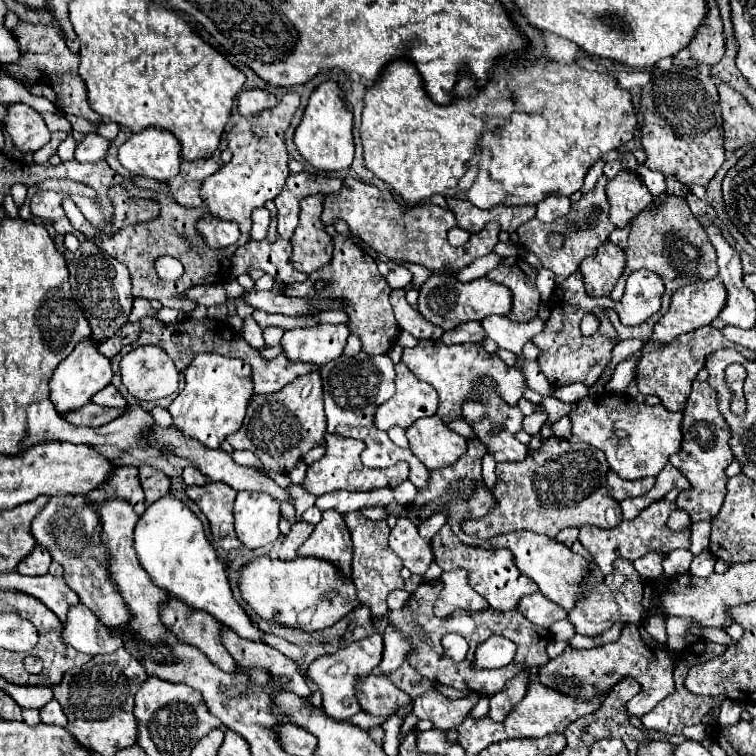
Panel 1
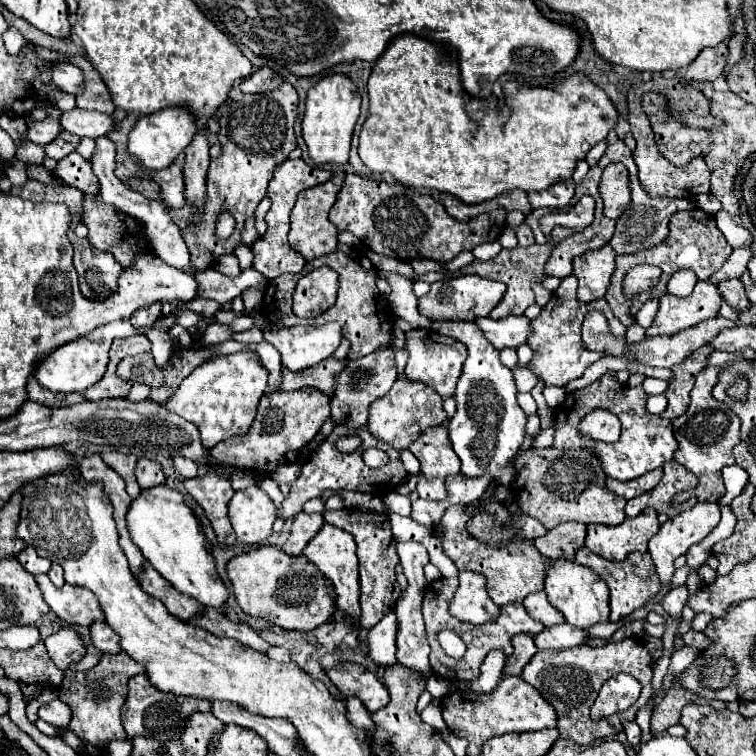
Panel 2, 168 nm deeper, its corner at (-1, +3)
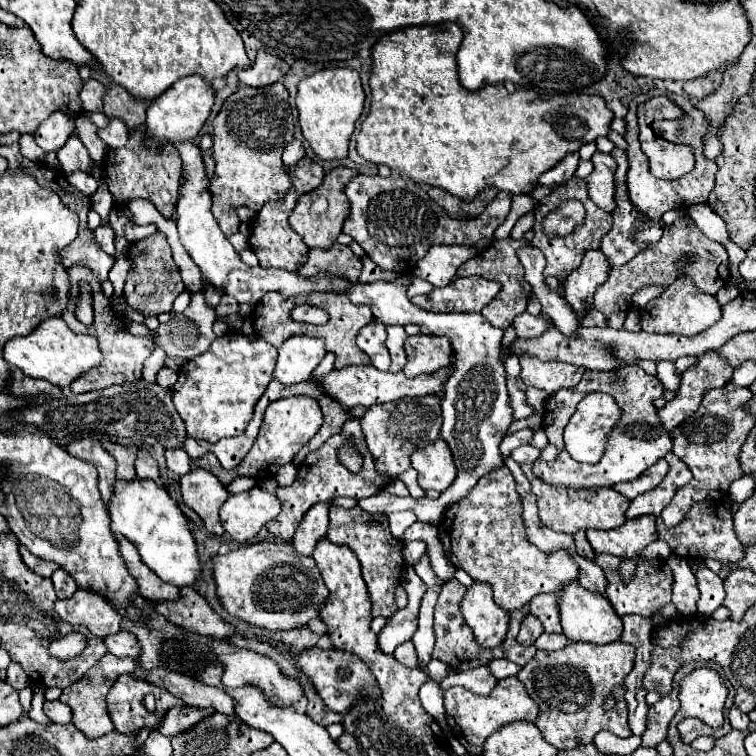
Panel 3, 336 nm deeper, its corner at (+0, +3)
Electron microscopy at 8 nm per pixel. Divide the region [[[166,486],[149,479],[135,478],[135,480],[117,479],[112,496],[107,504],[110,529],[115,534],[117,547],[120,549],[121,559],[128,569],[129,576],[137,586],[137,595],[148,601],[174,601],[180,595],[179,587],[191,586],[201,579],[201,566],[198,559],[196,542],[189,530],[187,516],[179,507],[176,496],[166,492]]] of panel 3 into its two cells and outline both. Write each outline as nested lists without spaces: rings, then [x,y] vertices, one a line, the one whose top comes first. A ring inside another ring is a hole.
[[[117,479],[107,504],[110,529],[115,535],[122,535],[129,543],[134,543],[142,562],[161,580],[177,587],[196,588],[197,581],[201,579],[196,542],[176,496],[172,498],[166,489],[160,482],[149,479]]]
[[[115,535],[117,547],[120,549],[121,559],[128,569],[129,576],[137,586],[137,595],[148,601],[174,601],[180,595],[179,587],[161,580],[142,562],[134,543],[129,543],[122,535]]]

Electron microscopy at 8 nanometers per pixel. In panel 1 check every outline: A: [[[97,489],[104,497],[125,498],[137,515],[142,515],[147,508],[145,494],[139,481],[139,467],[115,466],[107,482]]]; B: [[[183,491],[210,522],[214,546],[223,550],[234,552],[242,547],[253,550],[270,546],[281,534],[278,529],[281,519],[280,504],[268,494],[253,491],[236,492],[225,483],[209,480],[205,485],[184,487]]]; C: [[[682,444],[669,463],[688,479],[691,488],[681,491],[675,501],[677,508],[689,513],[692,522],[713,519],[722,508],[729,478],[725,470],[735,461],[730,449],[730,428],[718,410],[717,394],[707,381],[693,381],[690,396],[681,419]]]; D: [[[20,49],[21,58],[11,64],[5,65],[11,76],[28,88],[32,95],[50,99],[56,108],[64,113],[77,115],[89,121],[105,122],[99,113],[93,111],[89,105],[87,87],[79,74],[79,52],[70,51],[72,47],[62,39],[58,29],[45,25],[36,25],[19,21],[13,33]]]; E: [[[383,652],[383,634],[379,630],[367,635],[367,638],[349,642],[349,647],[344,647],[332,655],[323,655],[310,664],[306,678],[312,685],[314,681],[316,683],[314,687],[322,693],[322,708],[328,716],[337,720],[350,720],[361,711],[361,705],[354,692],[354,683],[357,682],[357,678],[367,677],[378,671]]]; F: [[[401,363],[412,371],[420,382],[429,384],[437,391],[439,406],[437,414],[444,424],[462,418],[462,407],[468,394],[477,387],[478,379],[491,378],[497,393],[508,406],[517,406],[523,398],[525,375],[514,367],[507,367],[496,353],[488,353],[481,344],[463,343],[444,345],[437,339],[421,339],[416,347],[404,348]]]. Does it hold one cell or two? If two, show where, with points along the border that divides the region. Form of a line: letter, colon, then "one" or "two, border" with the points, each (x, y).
A: one
B: two, border (237, 492), (232, 505), (233, 527), (236, 537), (243, 546)
C: one
D: one
E: one
F: one

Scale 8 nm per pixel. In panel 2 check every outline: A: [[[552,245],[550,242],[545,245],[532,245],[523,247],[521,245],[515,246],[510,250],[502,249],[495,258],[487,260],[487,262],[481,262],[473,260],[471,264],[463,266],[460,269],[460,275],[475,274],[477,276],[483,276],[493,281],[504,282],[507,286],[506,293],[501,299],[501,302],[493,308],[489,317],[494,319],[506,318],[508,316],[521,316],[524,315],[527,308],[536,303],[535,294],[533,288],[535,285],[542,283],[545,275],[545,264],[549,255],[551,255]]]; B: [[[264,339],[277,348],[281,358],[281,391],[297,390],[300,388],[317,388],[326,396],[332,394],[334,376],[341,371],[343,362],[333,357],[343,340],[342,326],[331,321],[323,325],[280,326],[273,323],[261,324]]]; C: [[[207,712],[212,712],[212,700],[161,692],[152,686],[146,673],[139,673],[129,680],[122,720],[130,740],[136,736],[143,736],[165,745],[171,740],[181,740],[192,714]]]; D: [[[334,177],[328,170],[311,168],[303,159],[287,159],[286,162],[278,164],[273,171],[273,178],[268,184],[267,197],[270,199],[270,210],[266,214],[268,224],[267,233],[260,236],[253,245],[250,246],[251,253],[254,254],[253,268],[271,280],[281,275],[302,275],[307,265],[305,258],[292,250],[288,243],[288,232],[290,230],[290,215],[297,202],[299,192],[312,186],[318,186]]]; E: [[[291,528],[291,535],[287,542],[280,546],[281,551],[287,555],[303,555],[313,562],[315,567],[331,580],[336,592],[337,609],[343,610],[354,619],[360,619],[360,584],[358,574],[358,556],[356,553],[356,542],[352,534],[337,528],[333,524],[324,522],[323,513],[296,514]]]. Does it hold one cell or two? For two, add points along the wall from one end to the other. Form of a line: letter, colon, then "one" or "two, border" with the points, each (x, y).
A: one
B: two, border (332, 355), (315, 365), (296, 371), (292, 371), (284, 365), (282, 366)
C: one
D: one
E: two, border (324, 522), (304, 546), (301, 551), (302, 554)

